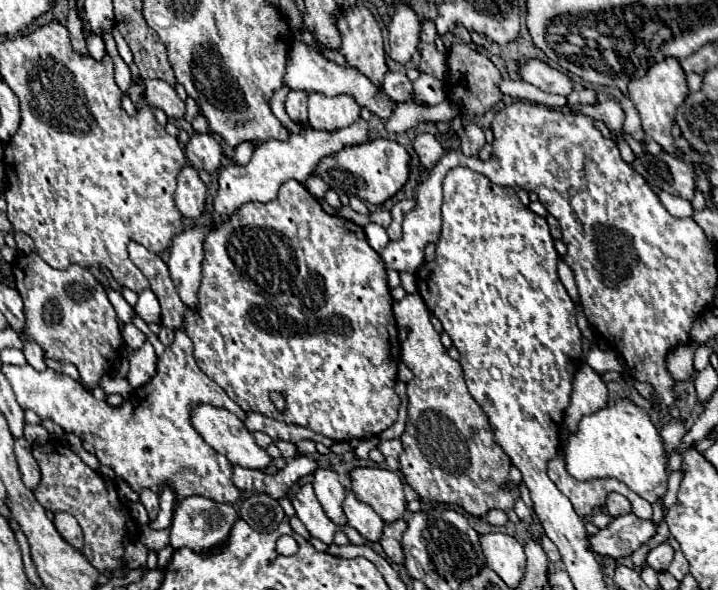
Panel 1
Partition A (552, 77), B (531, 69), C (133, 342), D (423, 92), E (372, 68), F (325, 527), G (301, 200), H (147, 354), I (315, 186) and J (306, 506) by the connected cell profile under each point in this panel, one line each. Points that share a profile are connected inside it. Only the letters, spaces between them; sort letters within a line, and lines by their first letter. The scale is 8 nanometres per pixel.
A B
C
D
E
F J
G
H
I

